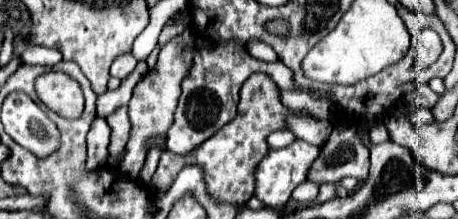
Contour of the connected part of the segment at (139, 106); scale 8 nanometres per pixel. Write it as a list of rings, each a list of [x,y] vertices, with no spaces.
[[[187,28],[181,36],[173,38],[171,42],[167,42],[161,52],[159,52],[159,60],[157,60],[157,70],[149,72],[133,90],[133,98],[129,102],[129,120],[131,120],[131,138],[125,147],[125,158],[119,166],[119,171],[131,180],[137,180],[139,170],[143,168],[147,150],[145,150],[145,140],[151,136],[165,136],[169,126],[173,124],[173,112],[181,94],[181,80],[183,76],[187,76],[189,64],[191,64],[191,56],[193,56],[193,38],[195,34],[191,32],[193,28]]]

